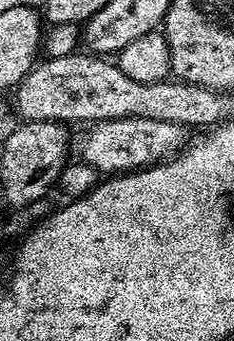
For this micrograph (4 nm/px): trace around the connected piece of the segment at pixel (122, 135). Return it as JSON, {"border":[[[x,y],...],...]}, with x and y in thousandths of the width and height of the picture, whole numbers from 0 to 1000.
{"border":[[[538,343],[534,349],[449,349],[440,361],[397,361],[342,396],[342,411],[321,411],[325,443],[355,475],[406,490],[415,504],[449,516],[526,513],[551,501],[603,501],[615,490],[662,490],[705,466],[735,463],[791,428],[795,378],[778,367],[744,367],[726,355],[641,355],[641,343]]]}

